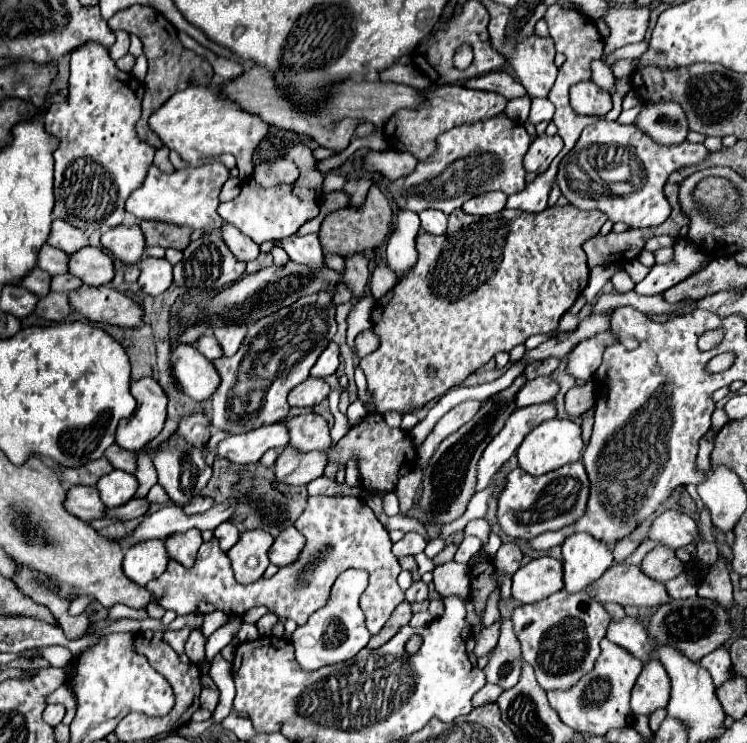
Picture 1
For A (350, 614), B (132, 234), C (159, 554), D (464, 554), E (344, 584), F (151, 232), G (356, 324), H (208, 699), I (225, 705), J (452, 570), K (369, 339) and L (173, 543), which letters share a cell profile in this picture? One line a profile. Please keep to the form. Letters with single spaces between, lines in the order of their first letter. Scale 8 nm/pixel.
A E
B
C
D
F
G
H
I
J
K
L

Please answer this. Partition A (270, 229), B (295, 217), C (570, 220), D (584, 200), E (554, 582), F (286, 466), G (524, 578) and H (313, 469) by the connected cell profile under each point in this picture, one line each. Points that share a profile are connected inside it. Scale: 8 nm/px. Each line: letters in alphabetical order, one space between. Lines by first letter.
A B
C
D
E G
F H

